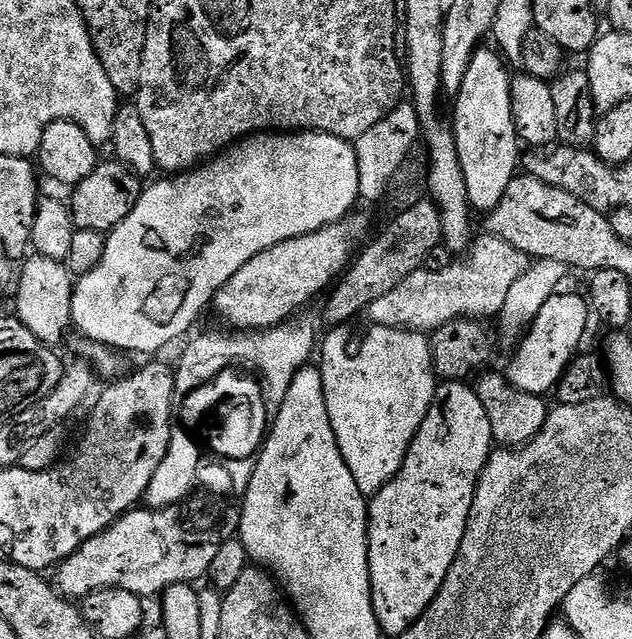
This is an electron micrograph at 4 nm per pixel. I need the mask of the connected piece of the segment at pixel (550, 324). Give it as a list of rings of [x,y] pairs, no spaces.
[[[564,292],[553,294],[551,300],[539,308],[539,316],[535,316],[533,325],[528,327],[527,333],[520,339],[521,351],[510,360],[507,369],[509,383],[528,394],[548,395],[548,390],[550,393],[556,387],[566,368],[582,349],[581,341],[589,330],[589,318],[591,307],[582,295],[580,298],[577,294]]]

